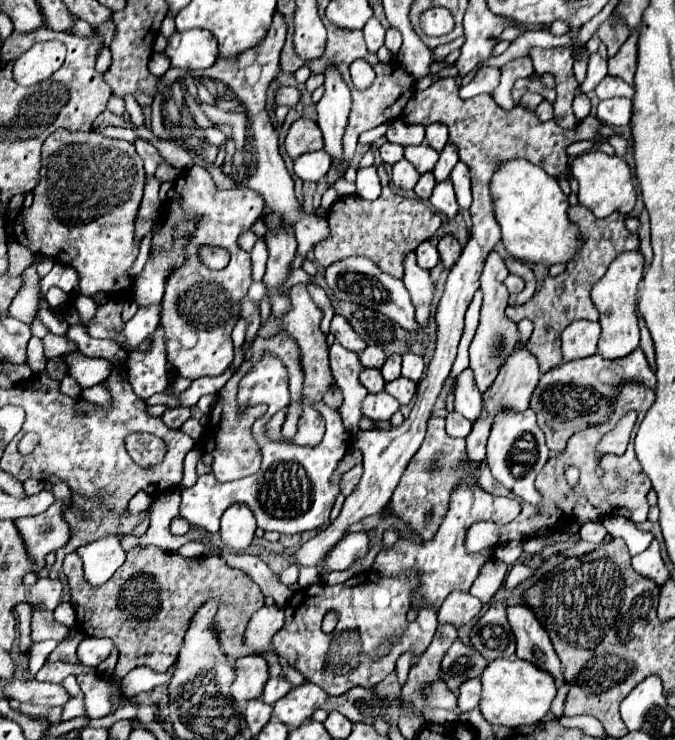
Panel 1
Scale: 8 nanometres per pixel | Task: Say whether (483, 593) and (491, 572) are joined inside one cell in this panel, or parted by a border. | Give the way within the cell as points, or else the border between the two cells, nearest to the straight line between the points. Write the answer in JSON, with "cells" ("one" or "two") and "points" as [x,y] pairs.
{"cells":"one","points":[[487,583]]}

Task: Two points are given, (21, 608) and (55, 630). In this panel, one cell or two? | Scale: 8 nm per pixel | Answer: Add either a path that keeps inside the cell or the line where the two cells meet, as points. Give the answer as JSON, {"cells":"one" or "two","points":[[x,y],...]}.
{"cells":"two","points":[[31,644],[31,620],[32,611],[34,607]]}

